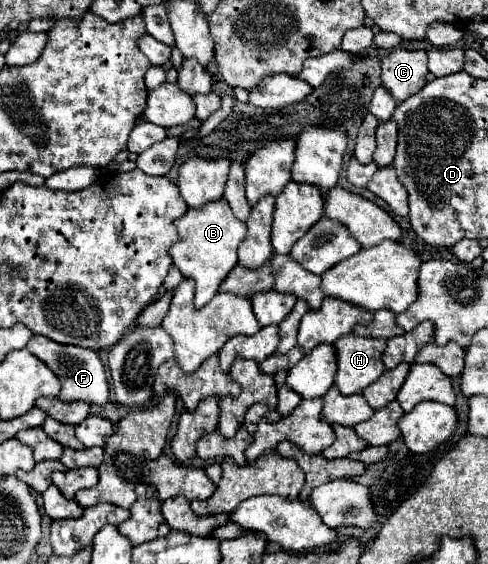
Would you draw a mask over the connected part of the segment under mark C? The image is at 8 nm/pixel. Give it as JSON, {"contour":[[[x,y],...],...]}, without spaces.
{"contour":[[[396,49],[382,59],[382,87],[402,103],[426,85],[428,55],[426,51]]]}

